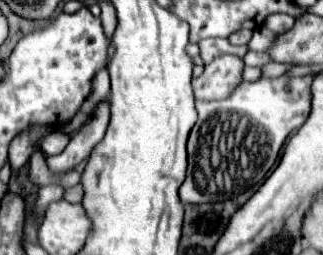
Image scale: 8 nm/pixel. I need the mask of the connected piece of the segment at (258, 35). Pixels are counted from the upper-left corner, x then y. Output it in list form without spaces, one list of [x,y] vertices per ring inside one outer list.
[[[257,28],[255,32],[253,32],[253,38],[251,38],[251,42],[249,42],[249,50],[257,50],[257,52],[265,52],[271,44],[273,44],[273,40],[275,40],[277,36],[275,34],[271,34],[267,28]]]

